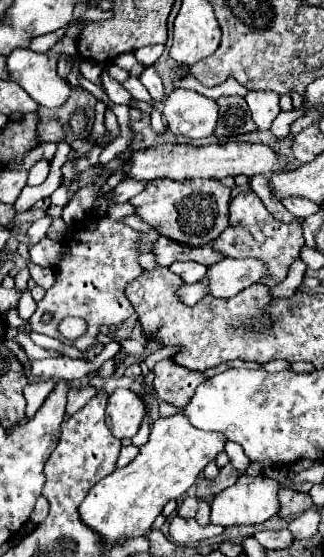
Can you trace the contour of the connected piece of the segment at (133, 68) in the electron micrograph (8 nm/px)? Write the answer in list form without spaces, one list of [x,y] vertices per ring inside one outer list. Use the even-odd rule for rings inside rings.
[[[125,53],[125,55],[121,55],[121,57],[115,57],[113,63],[119,65],[119,67],[123,67],[123,69],[127,69],[133,77],[141,75],[141,71],[145,69],[145,67],[141,67],[141,65],[137,63],[137,59],[133,57],[133,53]]]

